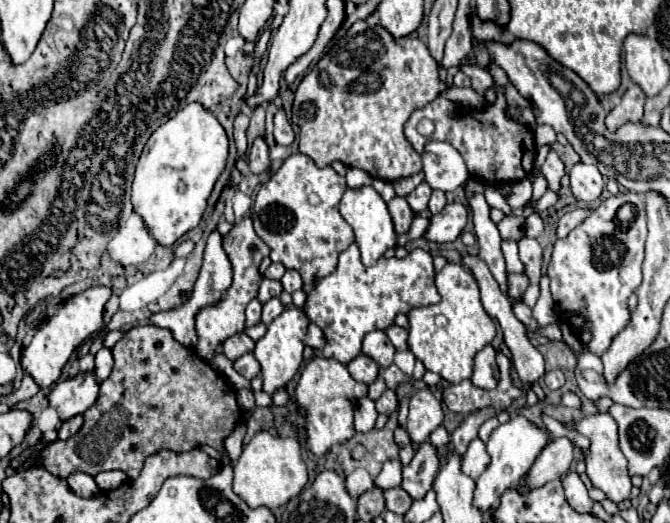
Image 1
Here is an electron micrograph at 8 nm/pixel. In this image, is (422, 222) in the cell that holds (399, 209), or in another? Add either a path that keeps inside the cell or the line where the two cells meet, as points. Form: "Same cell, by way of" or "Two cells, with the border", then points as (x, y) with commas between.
Two cells, with the border (399, 236), (402, 233), (408, 231), (411, 222), (414, 220), (415, 214)

